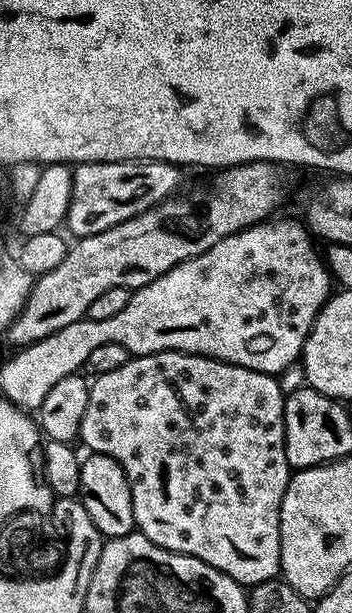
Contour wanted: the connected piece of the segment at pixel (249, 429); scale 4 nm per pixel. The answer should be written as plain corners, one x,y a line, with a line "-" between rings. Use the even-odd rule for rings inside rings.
160,351
154,355
138,355
130,357
127,365
119,365
119,369
111,369
111,373
103,373
96,376
92,380
89,389
89,404
87,405
87,413
83,413
83,425
81,426
80,442
85,442
89,446
88,450
95,455
106,455
115,461
119,461
119,465
123,465
123,469
129,478
131,485
131,497
133,498
133,521
136,530
140,534
145,535
152,543
159,545
168,551
174,551
180,555
190,555
199,561
203,561
207,565
211,565
215,569
219,569
227,577
231,577
237,583
246,589
252,589
256,583
266,583
268,579
275,579
281,575
281,538
279,537
279,513
283,505
283,493
289,484
289,476
291,468
287,461
287,453
285,452
285,397
286,392
281,391
281,387
277,384
278,380
272,375
264,375
258,371
252,371
246,367
239,365
231,365
224,363
218,359
208,359
202,355
188,355
182,351

